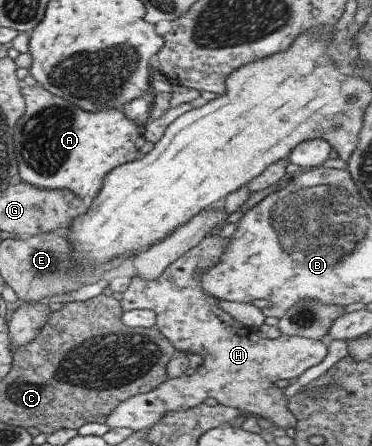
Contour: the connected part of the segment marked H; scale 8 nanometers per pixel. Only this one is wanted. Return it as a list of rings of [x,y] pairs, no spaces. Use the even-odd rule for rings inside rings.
[[[218,233],[211,234],[209,237],[204,236],[194,247],[168,264],[168,267],[158,275],[158,279],[142,280],[133,276],[129,280],[128,287],[122,292],[123,296],[119,301],[122,310],[124,312],[132,309],[153,311],[155,313],[154,327],[172,344],[176,352],[196,353],[202,358],[202,363],[191,375],[182,374],[172,379],[166,379],[149,392],[136,394],[121,401],[105,419],[105,424],[109,429],[143,430],[154,425],[164,413],[184,411],[202,403],[206,397],[212,397],[218,404],[236,408],[241,413],[254,413],[256,417],[270,420],[273,424],[284,429],[293,428],[296,425],[296,418],[287,408],[288,403],[284,397],[284,389],[275,387],[274,381],[285,379],[294,381],[305,369],[318,365],[327,352],[326,341],[287,336],[282,333],[276,341],[258,338],[240,322],[236,322],[228,313],[218,308],[219,299],[201,288],[200,274],[219,261],[223,249],[229,245],[229,238],[219,237]]]

